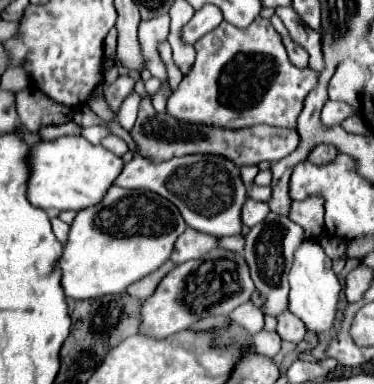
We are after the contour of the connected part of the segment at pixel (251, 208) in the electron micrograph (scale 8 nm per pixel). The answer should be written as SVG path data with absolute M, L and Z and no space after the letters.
M249 198L249 200L247 200L247 204L243 206L241 220L243 220L243 224L245 224L245 226L253 228L255 224L263 222L263 220L267 218L267 214L269 214L269 212L271 212L271 210L269 210L269 204L267 204L267 202L259 202L259 200Z

